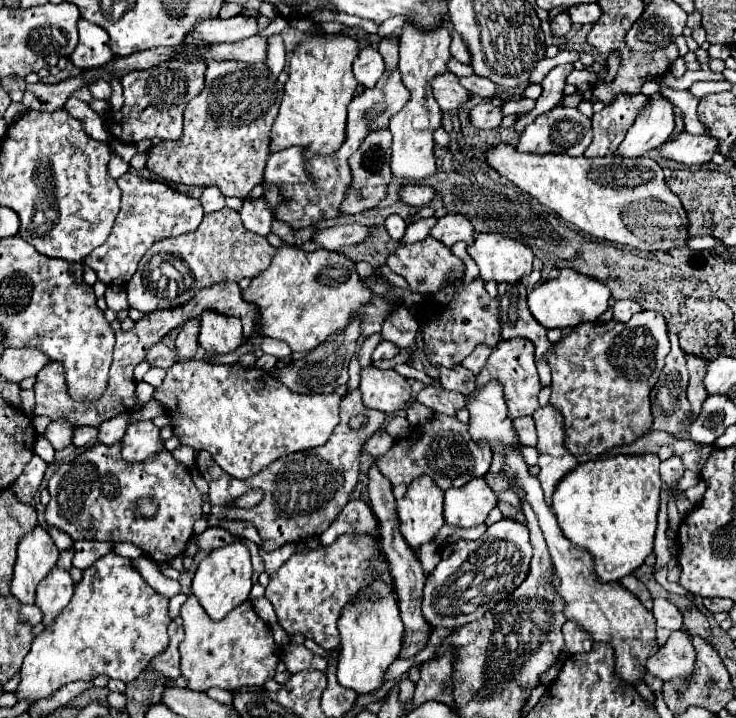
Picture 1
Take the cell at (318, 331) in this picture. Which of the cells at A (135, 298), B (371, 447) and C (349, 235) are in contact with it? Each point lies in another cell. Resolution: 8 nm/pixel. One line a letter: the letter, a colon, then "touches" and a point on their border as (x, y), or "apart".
A: touches (267, 265)
B: apart
C: touches (328, 249)

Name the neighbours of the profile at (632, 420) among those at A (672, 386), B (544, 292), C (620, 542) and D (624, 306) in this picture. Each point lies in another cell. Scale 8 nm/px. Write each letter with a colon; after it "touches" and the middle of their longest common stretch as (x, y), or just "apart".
A: touches (657, 381)
B: touches (585, 321)
C: touches (590, 460)
D: touches (629, 319)

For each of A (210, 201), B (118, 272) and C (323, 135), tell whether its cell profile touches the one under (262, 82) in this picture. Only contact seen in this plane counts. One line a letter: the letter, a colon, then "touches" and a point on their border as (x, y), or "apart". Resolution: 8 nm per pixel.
A: touches (217, 189)
B: touches (161, 179)
C: touches (268, 135)

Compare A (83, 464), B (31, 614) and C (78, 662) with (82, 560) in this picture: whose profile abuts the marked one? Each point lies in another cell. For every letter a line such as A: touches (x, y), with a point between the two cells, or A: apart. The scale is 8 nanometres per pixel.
A: touches (94, 540)
B: apart
C: touches (96, 560)

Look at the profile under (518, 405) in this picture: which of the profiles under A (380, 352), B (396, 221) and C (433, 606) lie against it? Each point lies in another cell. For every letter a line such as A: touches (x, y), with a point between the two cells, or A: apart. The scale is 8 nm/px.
A: apart
B: apart
C: apart

